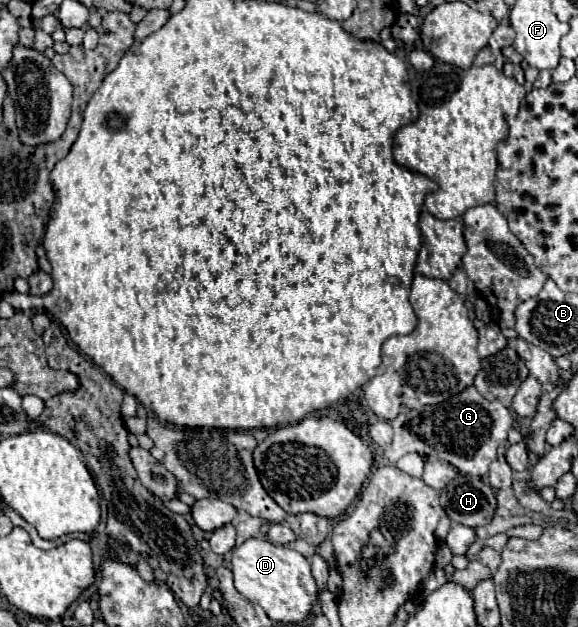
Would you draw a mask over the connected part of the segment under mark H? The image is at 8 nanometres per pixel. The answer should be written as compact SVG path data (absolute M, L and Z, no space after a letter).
M458 475L442 489L440 503L452 523L476 529L492 521L496 511L496 493L480 477Z

